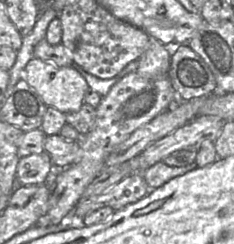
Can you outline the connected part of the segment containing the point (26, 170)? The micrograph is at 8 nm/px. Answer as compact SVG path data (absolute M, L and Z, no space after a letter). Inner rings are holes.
M44 151L20 158L16 168L16 179L20 186L44 185L48 176L54 172L50 157Z

